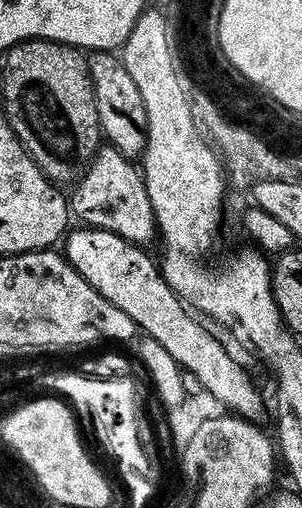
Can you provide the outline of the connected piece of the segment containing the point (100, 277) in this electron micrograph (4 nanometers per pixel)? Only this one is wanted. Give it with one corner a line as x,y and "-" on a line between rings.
88,227
75,229
63,241
63,246
65,245
63,256
69,262
69,266
79,275
83,275
83,279
87,279
87,283
91,283
91,287
95,287
95,291
99,291
99,295
103,295
103,299
115,303
115,307
119,307
119,311
123,311
137,324
138,330
144,336
155,339
155,343
161,344
171,354
171,359
175,359
177,365
191,371
191,375
195,375
195,379
199,379
202,390
215,395
215,398
224,405
226,410
232,411
236,416
249,419
251,410
263,405
263,398
261,398
260,391
257,390
256,383
249,378
248,371
221,346
220,339
215,334
208,333
196,321
198,318
186,308
177,293
171,291
169,284
161,278
158,262
154,258
152,261
145,254
146,250
142,246
132,245
130,241
111,231

